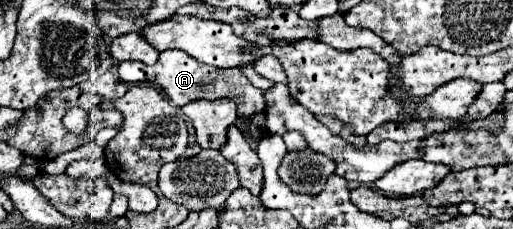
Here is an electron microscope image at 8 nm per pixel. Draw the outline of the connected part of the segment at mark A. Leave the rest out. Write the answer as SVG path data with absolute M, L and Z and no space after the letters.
M180 49L162 51L156 65L142 65L140 61L124 61L116 65L116 73L124 83L150 83L162 87L164 93L170 97L174 105L186 105L196 99L232 99L238 105L240 117L250 117L258 111L264 111L264 97L262 91L252 87L252 83L238 71L238 69L212 69L188 57L188 53L180 53Z

